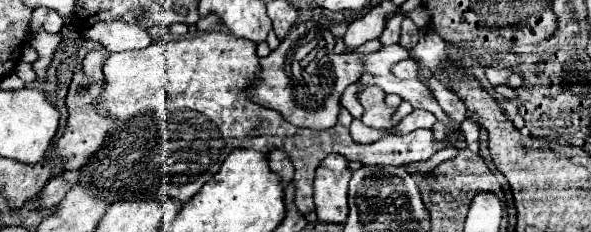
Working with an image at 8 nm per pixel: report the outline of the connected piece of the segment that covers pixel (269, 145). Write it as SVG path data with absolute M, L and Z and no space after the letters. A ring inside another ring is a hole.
M211 31L211 33L199 33L195 37L189 37L189 39L177 39L177 41L157 41L157 43L151 43L149 47L145 49L139 49L139 51L121 51L121 53L109 53L109 57L105 59L103 63L103 75L105 75L105 85L103 85L103 97L97 101L97 113L105 115L105 117L111 117L113 119L113 129L107 133L107 141L101 145L101 149L95 153L93 159L87 161L87 165L83 165L79 169L79 185L87 185L87 189L97 197L97 199L103 199L105 203L117 203L117 201L129 201L129 199L141 199L141 197L175 197L175 195L181 195L179 199L191 199L203 185L205 181L209 181L209 177L213 177L217 173L217 169L223 165L223 161L227 159L227 155L233 151L233 149L255 149L255 151L261 151L265 157L269 157L271 149L285 149L287 157L291 159L293 163L293 169L295 169L295 175L293 175L293 185L295 185L295 207L301 215L307 215L307 213L313 213L313 179L315 179L315 169L321 165L321 161L331 155L331 153L337 153L337 155L343 155L347 161L359 161L361 165L403 165L403 163L411 163L411 161L425 161L429 159L435 151L439 149L445 149L451 141L455 139L449 139L449 141L443 141L443 143L437 143L433 141L433 133L431 129L417 129L413 133L407 133L407 135L388 135L371 145L359 145L359 143L353 143L351 135L349 135L349 125L351 125L351 115L347 109L341 109L341 117L337 121L335 127L327 129L327 131L309 131L309 129L299 129L291 123L287 123L279 113L275 111L267 111L259 105L255 105L251 99L247 99L247 89L249 85L253 83L255 79L255 73L259 71L259 57L255 55L255 49L257 45L253 41L247 41L247 39L241 39L241 37L231 37L231 33L221 33L221 31Z

